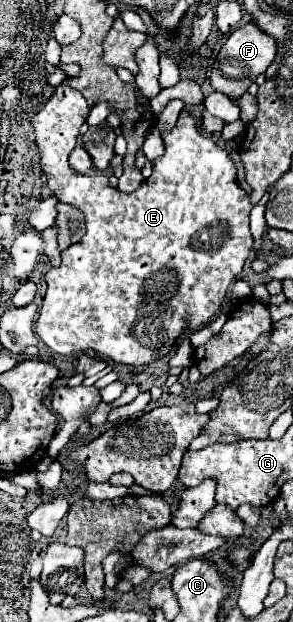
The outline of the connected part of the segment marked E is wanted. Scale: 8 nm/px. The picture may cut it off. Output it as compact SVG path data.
M66 84L58 86L56 94L50 98L50 102L38 112L32 116L32 126L34 126L34 134L36 134L36 146L40 148L40 166L42 166L42 172L46 174L46 184L48 188L52 190L54 196L60 198L60 202L66 202L66 204L72 204L76 206L78 210L84 212L86 216L86 236L82 236L82 240L70 248L66 248L62 252L62 264L58 268L52 268L48 270L46 274L46 296L44 296L44 302L42 302L42 308L40 308L40 316L38 316L38 322L36 322L36 332L38 336L42 338L42 342L56 354L76 354L76 352L88 352L88 354L96 354L96 356L106 356L114 362L120 362L120 364L128 364L128 366L146 366L162 356L168 356L174 352L174 344L178 342L178 338L186 336L186 334L192 334L194 330L198 330L200 326L208 324L220 310L222 302L224 302L224 296L228 292L228 286L236 280L236 276L242 272L242 266L252 250L252 236L250 236L250 226L248 226L248 216L250 216L250 210L252 210L252 204L248 200L248 194L236 184L236 166L232 162L232 158L228 156L228 152L220 146L216 146L210 138L202 136L202 132L198 130L196 126L196 120L192 116L188 116L186 112L180 114L176 126L170 130L170 132L164 132L162 138L164 138L164 146L166 146L166 152L162 158L158 158L154 162L154 172L148 180L142 182L142 186L132 192L132 194L124 194L120 190L114 190L108 186L108 178L106 176L88 176L88 174L78 174L70 168L68 164L68 156L70 152L74 150L76 146L76 140L78 140L78 134L80 134L80 126L84 124L86 116L88 116L90 108L86 104L86 100L82 98L82 94Z

